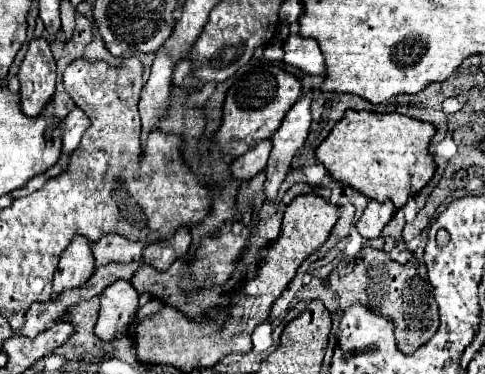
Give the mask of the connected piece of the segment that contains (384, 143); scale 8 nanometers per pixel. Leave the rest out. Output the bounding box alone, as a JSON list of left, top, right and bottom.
[314,110,434,208]

